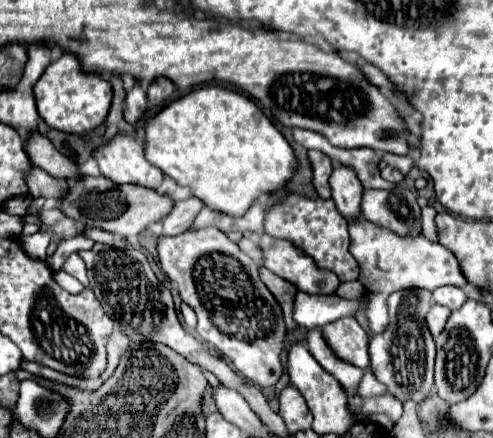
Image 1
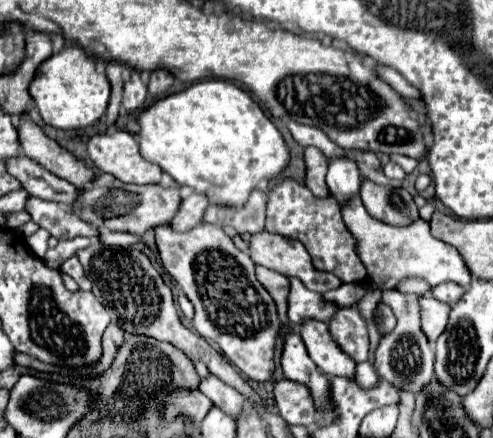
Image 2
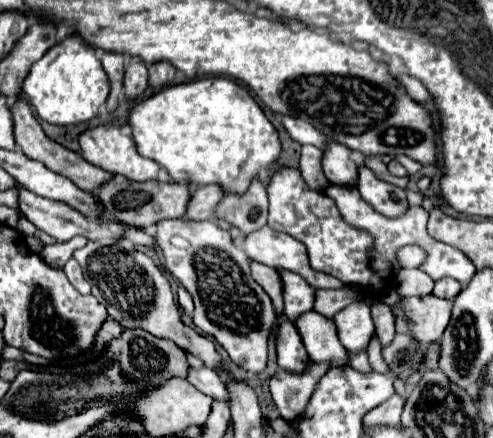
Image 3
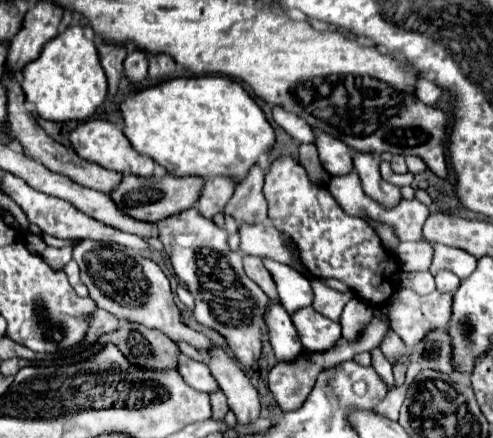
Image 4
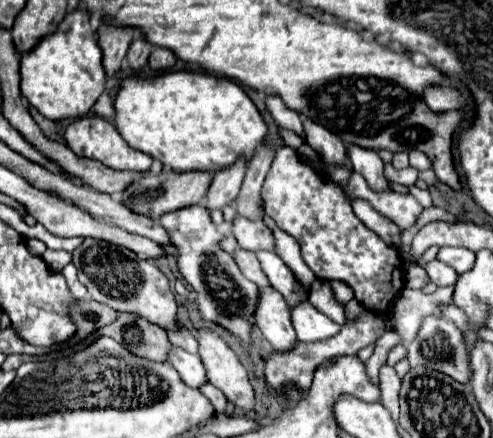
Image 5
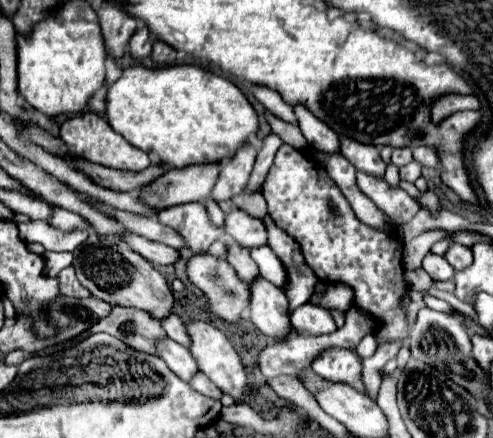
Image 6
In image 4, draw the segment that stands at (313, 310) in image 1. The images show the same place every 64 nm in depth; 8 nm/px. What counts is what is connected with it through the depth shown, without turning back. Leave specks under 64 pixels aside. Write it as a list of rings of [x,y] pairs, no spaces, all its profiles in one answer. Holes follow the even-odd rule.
[[[264,258],[264,266],[270,272],[270,276],[276,284],[278,296],[282,300],[282,306],[286,308],[288,314],[312,304],[312,288],[310,288],[310,280],[306,276],[296,272],[292,266],[276,262],[276,260]]]

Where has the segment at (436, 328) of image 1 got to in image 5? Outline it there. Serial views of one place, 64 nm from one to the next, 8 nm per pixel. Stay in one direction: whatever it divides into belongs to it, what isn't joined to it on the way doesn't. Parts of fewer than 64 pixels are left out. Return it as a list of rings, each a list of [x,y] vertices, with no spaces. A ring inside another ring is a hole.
[[[452,286],[438,288],[434,294],[424,294],[420,290],[404,287],[392,304],[392,330],[398,332],[404,342],[412,342],[412,336],[416,336],[416,328],[420,328],[420,320],[428,314],[440,314],[436,304],[450,302],[452,292]]]

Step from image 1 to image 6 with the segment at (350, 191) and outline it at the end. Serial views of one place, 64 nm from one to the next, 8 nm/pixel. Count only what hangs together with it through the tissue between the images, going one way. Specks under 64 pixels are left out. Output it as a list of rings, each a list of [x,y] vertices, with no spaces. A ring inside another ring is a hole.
[[[294,104],[294,114],[298,120],[298,128],[314,150],[322,152],[338,152],[340,140],[332,128],[328,128],[320,118],[316,118],[304,104]]]

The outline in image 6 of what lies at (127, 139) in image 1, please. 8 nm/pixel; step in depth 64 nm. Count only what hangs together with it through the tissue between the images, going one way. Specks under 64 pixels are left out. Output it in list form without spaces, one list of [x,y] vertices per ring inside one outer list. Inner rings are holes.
[[[82,112],[82,114],[74,116],[74,118],[68,118],[60,126],[60,138],[64,142],[68,142],[70,148],[74,148],[76,156],[82,156],[88,162],[96,162],[96,164],[102,164],[102,166],[108,166],[108,168],[116,168],[116,170],[144,170],[148,166],[148,162],[150,162],[146,152],[142,152],[136,146],[128,144],[96,112]]]

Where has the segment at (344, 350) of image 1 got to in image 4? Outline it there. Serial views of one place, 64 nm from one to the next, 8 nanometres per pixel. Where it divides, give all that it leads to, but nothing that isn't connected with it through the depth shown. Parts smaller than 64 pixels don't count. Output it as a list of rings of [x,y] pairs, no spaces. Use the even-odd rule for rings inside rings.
[[[352,298],[342,312],[340,326],[342,326],[342,336],[348,340],[354,340],[368,324],[372,318],[372,306],[360,298]]]

